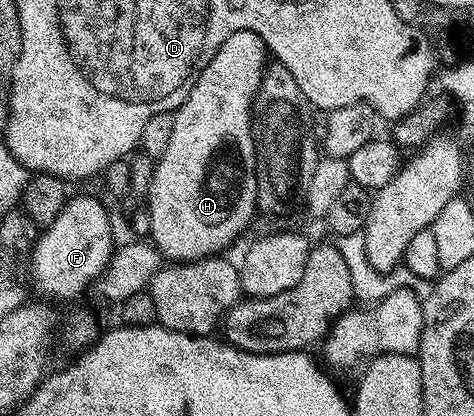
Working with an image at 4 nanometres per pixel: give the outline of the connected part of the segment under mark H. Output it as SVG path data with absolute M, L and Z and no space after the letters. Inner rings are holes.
M245 30L244 32L232 32L224 44L220 44L220 52L208 60L208 64L200 72L188 100L173 111L174 123L172 124L172 137L168 140L168 148L164 148L162 155L154 163L154 175L152 176L150 193L148 195L148 209L150 212L149 241L155 250L162 255L163 259L171 263L196 262L199 258L209 258L223 253L225 246L230 246L246 230L246 225L253 220L258 210L258 189L256 188L256 172L254 171L254 137L250 127L250 109L254 103L256 92L260 88L262 71L268 65L268 51L264 40L256 32Z

